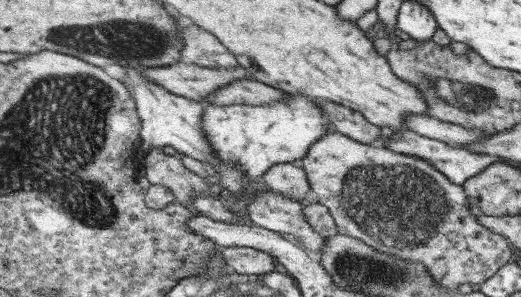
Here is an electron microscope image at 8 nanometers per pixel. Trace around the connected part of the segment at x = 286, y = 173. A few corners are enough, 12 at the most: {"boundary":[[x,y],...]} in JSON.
{"boundary":[[300,164],[274,165],[265,178],[277,193],[303,205],[315,200]]}

